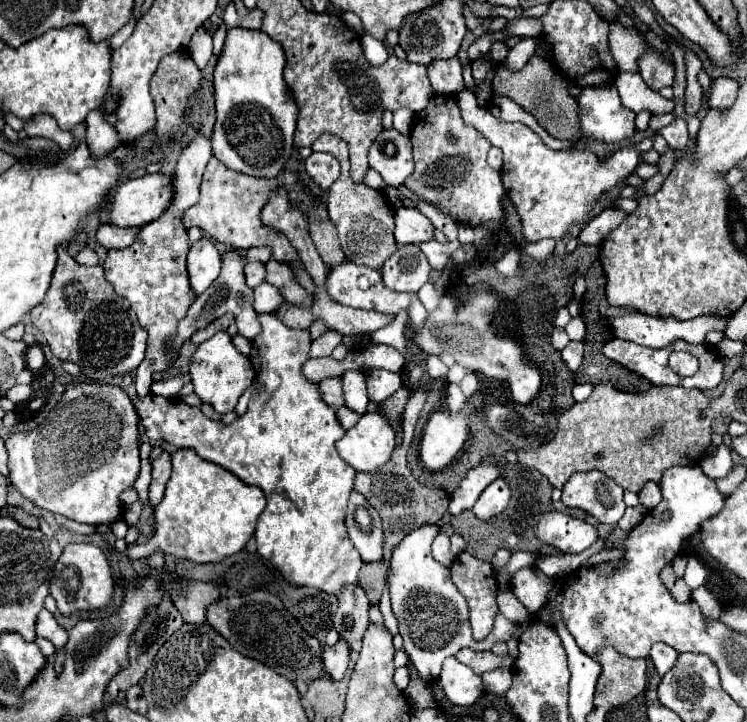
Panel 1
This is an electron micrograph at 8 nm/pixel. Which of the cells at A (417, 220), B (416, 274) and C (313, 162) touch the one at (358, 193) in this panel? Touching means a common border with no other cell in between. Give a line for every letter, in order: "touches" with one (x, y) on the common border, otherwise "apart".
A: touches (394, 227)
B: touches (389, 255)
C: touches (336, 160)

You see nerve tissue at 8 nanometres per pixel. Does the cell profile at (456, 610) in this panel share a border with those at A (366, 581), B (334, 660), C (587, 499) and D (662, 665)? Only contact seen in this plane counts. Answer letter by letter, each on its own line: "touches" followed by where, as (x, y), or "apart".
A: touches (386, 574)
B: apart
C: apart
D: apart

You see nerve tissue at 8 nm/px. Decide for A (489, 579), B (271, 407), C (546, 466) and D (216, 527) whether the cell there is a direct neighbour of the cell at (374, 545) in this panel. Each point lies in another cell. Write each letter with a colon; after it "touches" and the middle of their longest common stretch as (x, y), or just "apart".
A: apart
B: touches (347, 529)
C: apart
D: apart

